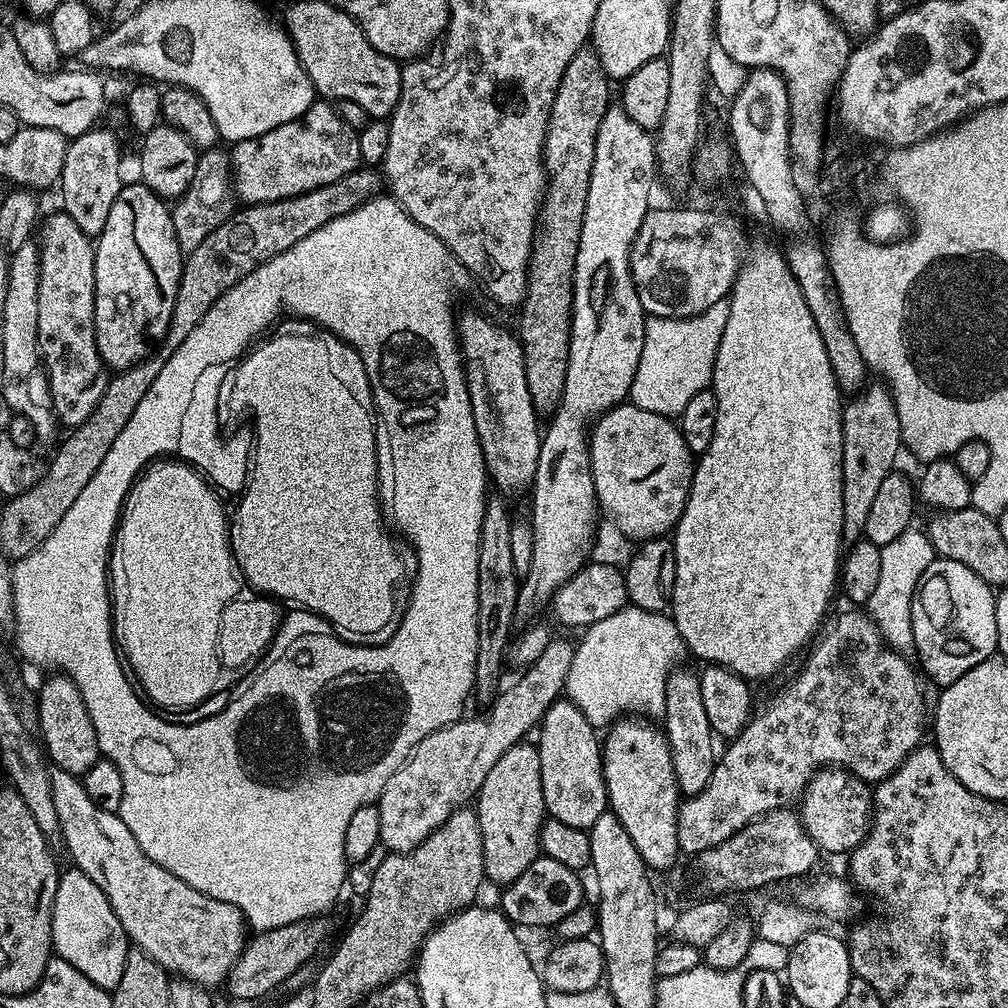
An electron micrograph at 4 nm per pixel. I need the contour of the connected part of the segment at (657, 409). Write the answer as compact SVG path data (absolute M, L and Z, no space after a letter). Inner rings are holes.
M727 299L719 300L700 315L674 319L670 316L651 316L647 319L646 338L638 370L631 384L629 401L659 416L679 417L694 394L705 391L712 381L718 346L729 318Z

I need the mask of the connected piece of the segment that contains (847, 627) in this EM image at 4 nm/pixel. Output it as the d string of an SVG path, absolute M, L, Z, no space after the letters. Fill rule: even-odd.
M848 610L852 612L844 612L828 629L823 629L822 635L811 645L812 653L808 656L808 661L800 668L800 673L793 678L788 684L788 689L781 694L777 700L772 700L764 709L757 711L755 715L749 719L744 728L731 741L732 744L728 749L719 753L714 770L710 774L710 782L706 782L706 786L696 796L690 796L681 799L680 809L678 810L678 818L676 819L676 829L678 830L678 846L681 853L686 857L695 858L700 853L718 846L718 842L726 842L726 838L730 838L745 828L750 822L754 822L759 816L766 815L767 812L773 812L779 808L786 808L795 805L800 797L804 795L804 788L808 781L811 780L815 772L819 772L825 766L835 766L843 768L854 773L859 780L865 782L879 782L885 780L890 774L894 774L894 770L898 770L898 766L902 766L902 762L916 748L921 747L920 740L926 736L926 716L924 720L924 692L920 689L921 677L918 675L917 669L908 665L909 657L902 652L896 652L887 642L884 636L876 628L876 623L871 616L860 610Z

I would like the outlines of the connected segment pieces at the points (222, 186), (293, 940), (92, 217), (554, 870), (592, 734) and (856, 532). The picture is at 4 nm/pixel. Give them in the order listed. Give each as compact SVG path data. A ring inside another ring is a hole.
M208 150L196 161L194 178L190 186L171 205L176 241L185 253L193 252L218 225L227 220L233 211L234 185L230 175L230 156L227 151ZM176 204L176 205L175 205Z
M327 915L313 916L311 920L299 920L290 926L278 926L269 932L256 932L245 943L242 954L230 970L226 981L226 989L236 1000L253 1002L263 995L275 993L286 982L290 974L312 956L321 951L324 939L328 936Z
M97 126L91 132L83 132L81 136L71 137L66 150L66 162L62 162L58 191L64 199L63 211L74 218L74 222L78 222L78 230L93 238L100 237L102 230L106 230L110 206L114 206L121 187L119 138L107 132L103 126Z
M541 854L534 862L530 862L530 866L526 866L526 871L520 877L514 878L514 882L510 882L501 891L504 893L498 903L499 911L521 929L551 929L559 920L566 918L566 914L574 914L574 910L585 903L584 884L580 876L577 869L562 866L562 862L554 862L554 858Z
M561 698L555 700L545 710L544 718L538 725L539 732L538 747L540 749L540 761L542 762L542 798L544 799L545 813L551 819L566 822L566 826L585 830L592 828L594 822L598 822L598 818L602 818L602 814L608 808L602 740L597 729L586 718L586 714L582 714L582 710L578 710L576 704L567 698Z
M869 383L843 405L842 415L842 538L851 546L861 539L866 518L870 518L870 505L878 494L882 482L894 469L896 455L902 452L898 410L891 391L883 383Z

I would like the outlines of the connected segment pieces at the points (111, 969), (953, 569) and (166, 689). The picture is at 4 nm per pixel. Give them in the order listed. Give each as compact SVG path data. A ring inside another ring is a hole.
M72 866L69 869L69 872L61 871L56 882L52 907L53 953L70 962L74 970L82 970L94 986L111 990L122 982L130 947L128 935L122 930L122 922L118 922L118 914L114 914L102 886L98 886L94 878L86 878L80 868Z
M937 558L922 574L920 584L912 599L912 629L914 630L914 652L920 655L919 667L924 667L923 675L933 680L937 686L953 684L966 674L966 670L974 670L978 662L997 655L996 639L998 626L994 618L996 592L993 585L987 584L974 570L962 566L962 562L954 562Z
M176 458L157 459L155 462L149 464L136 477L136 481L132 484L132 489L128 492L128 497L124 499L120 522L116 525L116 535L112 538L112 550L108 562L112 610L112 638L116 641L117 649L121 657L126 661L135 683L142 689L143 695L157 709L165 708L165 710L160 710L163 710L172 718L183 717L180 715L187 708L192 708L193 713L191 715L196 718L213 716L218 711L217 705L200 703L215 690L216 679L219 678L220 672L222 673L220 658L217 656L217 640L219 638L219 619L222 618L223 608L232 600L239 597L242 592L240 590L240 584L242 585L242 569L238 563L237 553L230 543L230 520L229 517L228 520L224 517L224 508L220 505L219 498L221 499L217 489L197 469L193 468L191 464L181 462Z

